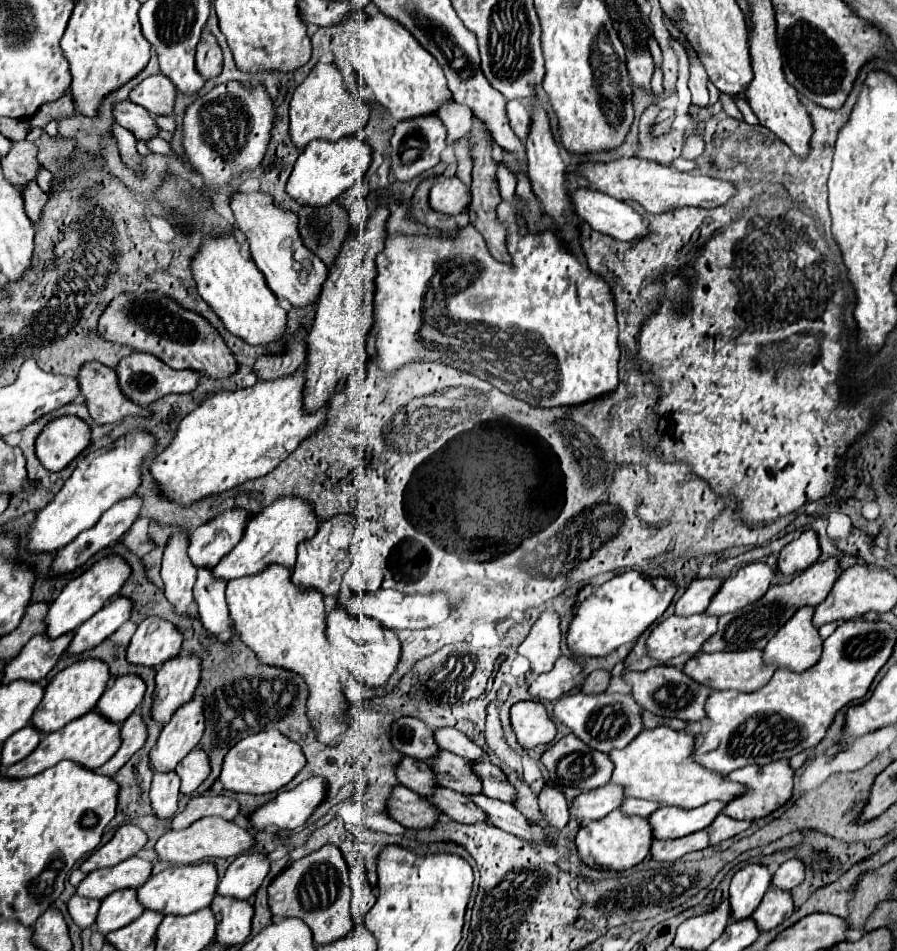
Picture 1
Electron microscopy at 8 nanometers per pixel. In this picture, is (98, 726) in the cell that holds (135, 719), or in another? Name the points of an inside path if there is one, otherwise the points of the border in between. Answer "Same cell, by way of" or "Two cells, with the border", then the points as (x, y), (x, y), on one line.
Two cells, with the border (95, 769), (98, 769), (100, 766), (102, 766), (102, 764), (105, 764), (119, 750), (119, 747), (122, 743), (121, 723)

